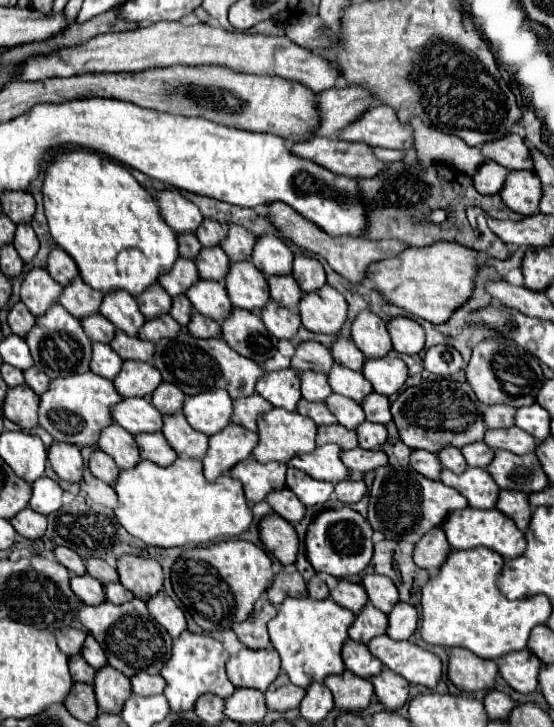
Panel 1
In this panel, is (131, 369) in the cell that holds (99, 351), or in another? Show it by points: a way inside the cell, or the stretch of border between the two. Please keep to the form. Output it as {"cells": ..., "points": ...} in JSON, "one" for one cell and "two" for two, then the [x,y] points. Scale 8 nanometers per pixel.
{"cells":"two","points":[[113,380],[120,373],[123,361]]}

